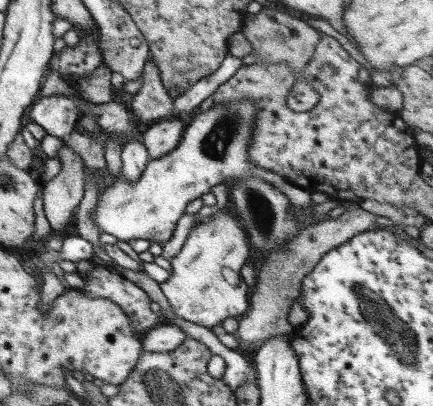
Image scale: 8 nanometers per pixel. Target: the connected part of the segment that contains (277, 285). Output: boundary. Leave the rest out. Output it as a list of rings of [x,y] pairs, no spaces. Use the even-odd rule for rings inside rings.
[[[359,207],[347,210],[339,217],[329,216],[316,220],[316,224],[300,231],[286,246],[273,253],[259,267],[258,281],[249,292],[250,306],[242,318],[238,320],[238,331],[235,337],[241,347],[248,349],[251,345],[261,345],[265,340],[279,334],[293,333],[295,327],[287,320],[293,300],[299,296],[302,279],[319,263],[327,251],[350,240],[358,233],[375,227],[378,215]]]

